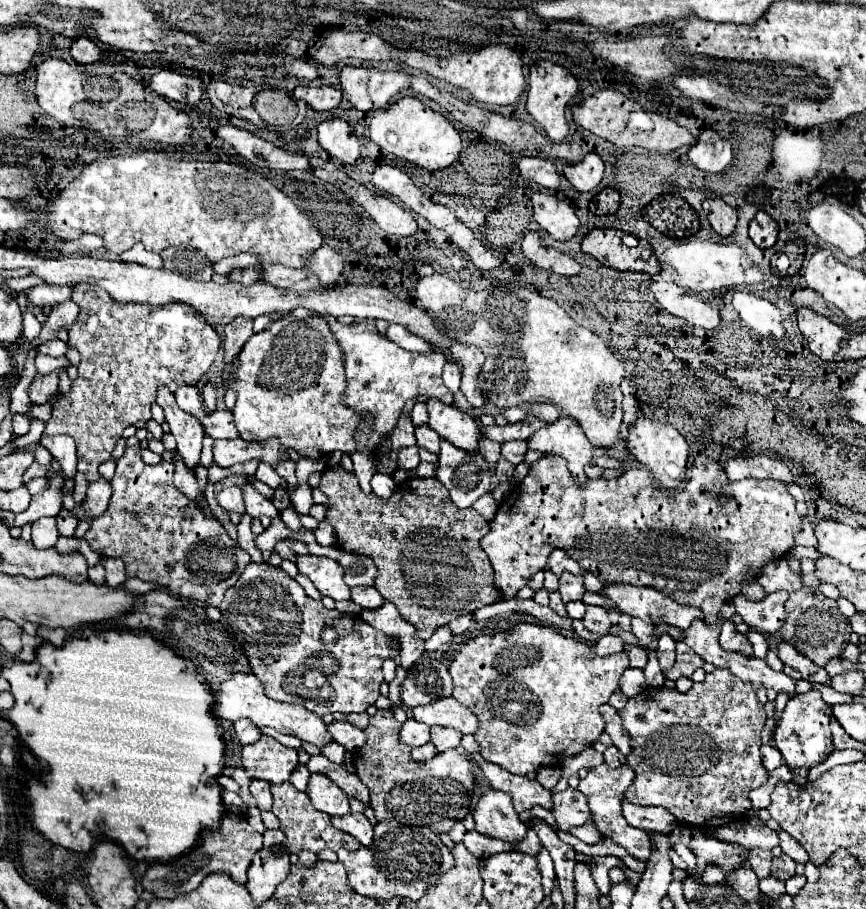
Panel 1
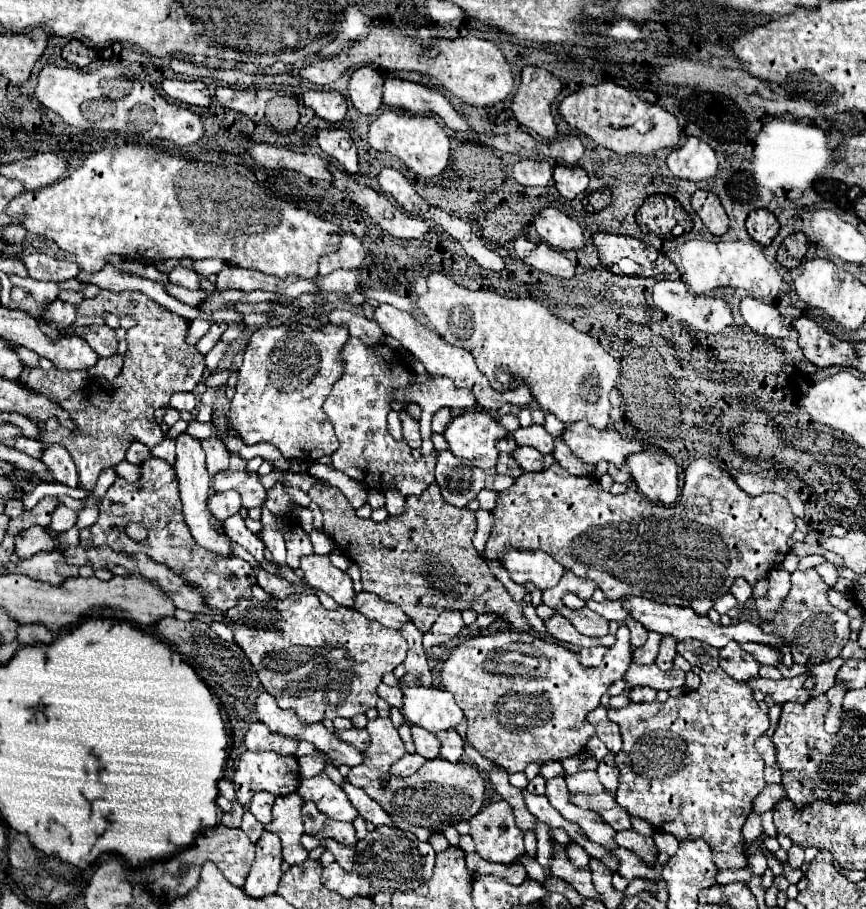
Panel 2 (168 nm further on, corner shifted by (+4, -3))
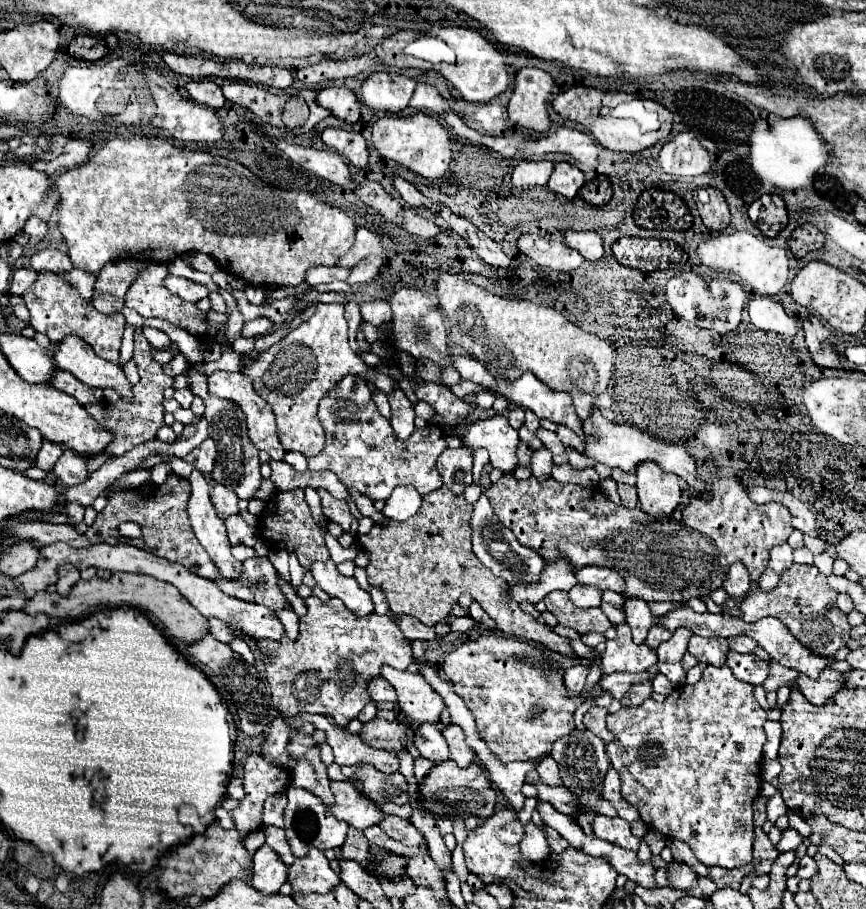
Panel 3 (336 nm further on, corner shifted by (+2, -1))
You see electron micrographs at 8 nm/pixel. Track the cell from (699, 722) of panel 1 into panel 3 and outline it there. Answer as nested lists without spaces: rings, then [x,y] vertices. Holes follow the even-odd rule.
[[[706,666],[702,670],[702,678],[696,684],[686,684],[686,686],[678,686],[674,688],[674,692],[664,700],[664,702],[656,702],[654,698],[644,700],[640,706],[632,708],[632,706],[622,706],[618,712],[608,714],[606,722],[608,722],[608,730],[614,734],[614,742],[608,744],[608,756],[612,762],[612,768],[620,772],[622,778],[622,798],[632,804],[634,808],[638,808],[642,822],[668,836],[668,838],[678,838],[684,844],[688,844],[694,852],[694,856],[706,864],[706,866],[720,866],[720,868],[742,868],[746,864],[752,864],[752,842],[754,842],[754,822],[752,822],[752,804],[760,794],[760,786],[762,786],[762,746],[766,742],[764,736],[764,722],[768,720],[768,712],[756,702],[754,694],[752,694],[752,686],[746,682],[740,682],[736,676],[732,676],[730,668],[724,666]]]

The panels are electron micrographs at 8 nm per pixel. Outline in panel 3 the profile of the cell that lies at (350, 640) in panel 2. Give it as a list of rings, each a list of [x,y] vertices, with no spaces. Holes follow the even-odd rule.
[[[314,594],[304,600],[308,612],[300,618],[300,634],[296,640],[282,636],[282,640],[258,640],[256,648],[260,652],[260,660],[266,670],[266,680],[272,688],[274,708],[284,716],[294,716],[298,712],[314,712],[332,716],[338,726],[346,726],[350,720],[358,716],[358,712],[370,702],[366,692],[372,678],[380,676],[382,666],[396,666],[396,670],[406,670],[412,662],[410,642],[402,636],[400,628],[388,616],[380,616],[376,612],[368,616],[356,616],[350,612],[338,598],[330,598],[322,602]]]

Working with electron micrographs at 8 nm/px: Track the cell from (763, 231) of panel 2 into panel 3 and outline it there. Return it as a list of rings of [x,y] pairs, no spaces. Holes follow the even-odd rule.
[[[768,194],[754,200],[748,210],[748,216],[756,224],[756,228],[768,238],[778,236],[778,232],[784,230],[788,224],[784,200],[776,194]]]

